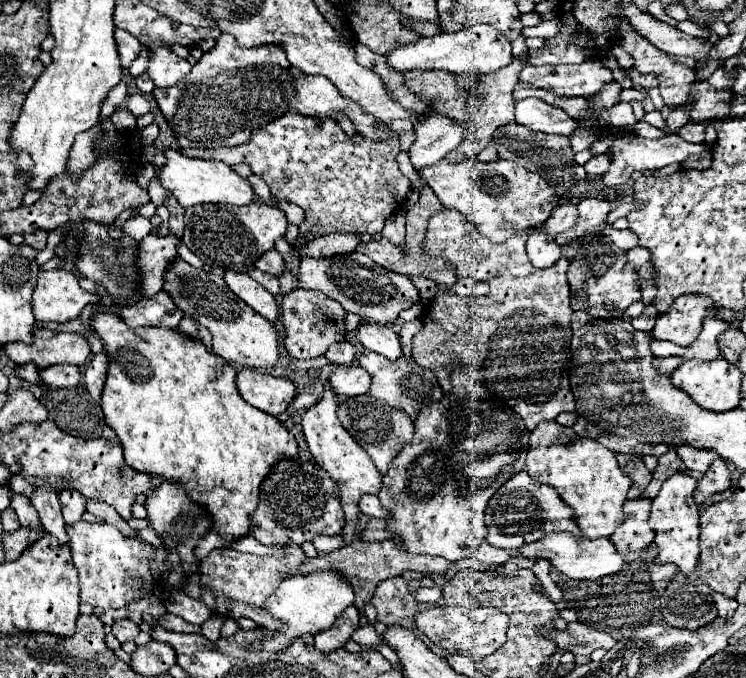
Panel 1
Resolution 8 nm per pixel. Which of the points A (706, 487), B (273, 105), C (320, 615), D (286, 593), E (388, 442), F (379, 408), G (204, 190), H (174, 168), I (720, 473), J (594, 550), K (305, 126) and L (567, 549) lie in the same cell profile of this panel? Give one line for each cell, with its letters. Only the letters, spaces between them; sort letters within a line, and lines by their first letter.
A I
B
C D
E F
G H
J L
K

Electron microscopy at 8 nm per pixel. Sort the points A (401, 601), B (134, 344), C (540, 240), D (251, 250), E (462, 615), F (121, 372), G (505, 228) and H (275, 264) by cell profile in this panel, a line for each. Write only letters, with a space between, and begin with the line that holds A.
A
B F
C
D
E
G
H

